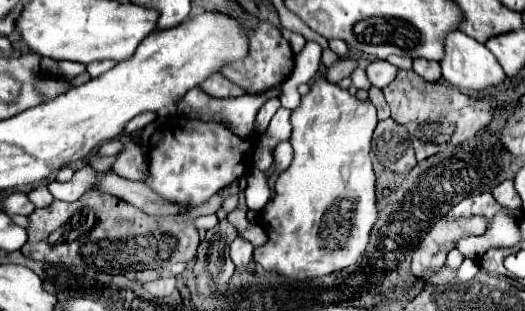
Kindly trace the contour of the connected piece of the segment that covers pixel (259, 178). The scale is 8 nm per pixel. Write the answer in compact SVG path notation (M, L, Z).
M251 169L247 174L247 189L245 199L251 211L261 211L272 197L272 191L263 171Z

